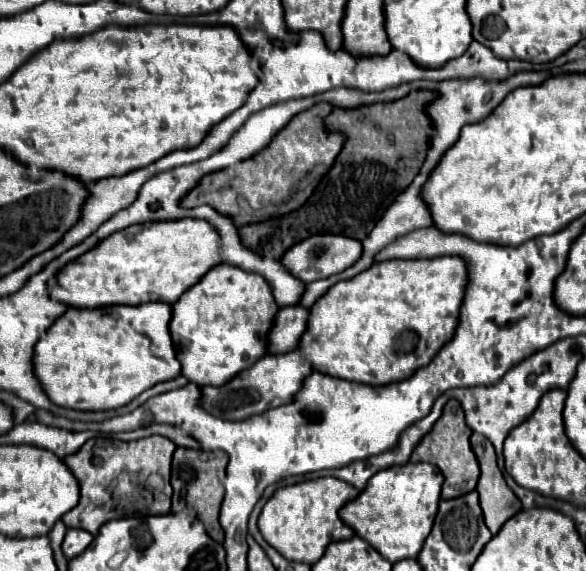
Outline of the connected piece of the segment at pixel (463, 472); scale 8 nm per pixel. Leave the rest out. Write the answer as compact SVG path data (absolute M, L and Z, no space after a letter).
M448 400L442 416L436 420L434 428L422 438L422 442L418 442L418 446L414 448L414 452L410 456L410 462L430 462L430 464L440 468L440 472L444 476L442 500L458 498L458 496L468 494L476 488L476 480L480 476L480 470L478 470L476 456L470 450L470 442L468 442L470 434L472 432L464 422L464 412L462 412L458 400Z

